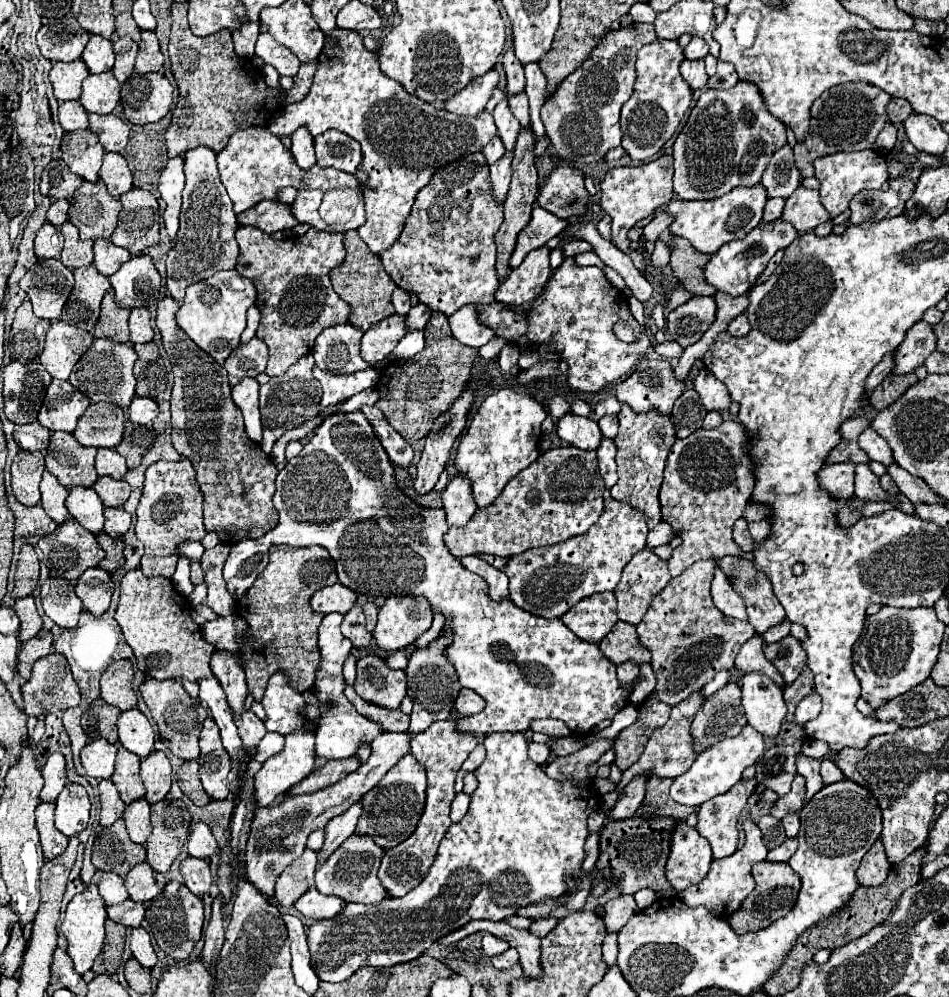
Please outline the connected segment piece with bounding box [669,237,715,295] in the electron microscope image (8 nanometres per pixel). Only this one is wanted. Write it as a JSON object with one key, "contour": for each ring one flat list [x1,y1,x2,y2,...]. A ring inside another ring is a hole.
{"contour":[[673,237,671,241,671,269,679,283,691,295,713,295,715,289,705,283,703,269,709,261,709,255,703,255,691,247,689,241,681,237]]}

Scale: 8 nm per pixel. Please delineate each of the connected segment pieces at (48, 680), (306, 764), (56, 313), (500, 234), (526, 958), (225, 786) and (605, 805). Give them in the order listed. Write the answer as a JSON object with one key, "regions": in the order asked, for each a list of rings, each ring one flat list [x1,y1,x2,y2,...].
{"regions":[[[51,653,47,657,35,661,31,677,21,687,21,693,23,693,23,699,25,699,25,713,35,715,35,717,45,717,45,715,55,713,55,711,65,711,69,707,79,705,79,701,81,701,81,693,79,693,77,681,73,679,69,663,59,653]],[[305,729,295,731,291,735,287,735,285,739,285,749,281,753,277,753,275,757,267,759,267,763,263,763,263,767,255,773,255,797,257,803,261,807,267,807,277,795,287,793,293,785,297,785,299,781,303,781,305,777,309,777,315,769,315,733,309,733]],[[37,259,29,273,19,281,19,287,29,295,37,317,59,319,73,283,73,271,59,259]],[[531,127,521,129,521,133,517,137,515,151,513,151,513,179,511,179,511,185,509,185,507,199,503,203,505,219,503,219,503,225,499,227,499,231,495,233,495,245,497,245,497,267,495,269,497,269,499,279,505,279,507,273,511,271,509,259,511,259,511,253,515,249,515,241,517,241,519,233,527,227,527,221,531,221,531,211,533,211,533,203,535,203,535,197,537,197,537,169,535,169,533,143,535,143,535,137,533,137]],[[477,919,477,921,469,921,467,925,463,925,463,929,455,929,455,933,449,933,447,937,441,937,439,943,441,945,451,945,457,943,459,939,475,933,475,931,489,931,491,935,507,941,511,947,515,947,519,951,521,957,521,967,523,967,523,975,525,977,539,977,541,969,539,969,539,955,541,955,541,939,535,937,533,933,525,931,525,929,515,929,503,921,489,921,489,919]],[[209,717,203,723,203,731,199,735,199,747,201,747,199,773,203,789,211,795,211,799,225,799,231,791,229,783,231,757,221,743,219,727]],[[697,691,697,693,693,693,693,697,687,697,687,701,681,701,679,705,673,707,669,721,667,721,663,727,659,727,659,729,651,735,651,739,649,739,649,743,647,743,643,755,639,757,639,761,637,761,635,765,631,765,631,769,623,771,623,779,621,779,621,783,617,785,616,790,601,796,601,810,603,812,608,813,615,806,620,793,627,787,627,783,629,783,633,777,645,775,645,777,659,777,659,779,665,779,665,777,667,777,667,779,675,779,675,777,683,775,683,773,693,765,693,761,697,759,697,753,693,751,691,723,693,723,695,713,701,709,703,703,705,703,703,691]]]}

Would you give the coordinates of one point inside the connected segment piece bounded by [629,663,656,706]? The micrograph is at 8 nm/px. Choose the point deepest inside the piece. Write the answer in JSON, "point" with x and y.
{"point":[641,691]}

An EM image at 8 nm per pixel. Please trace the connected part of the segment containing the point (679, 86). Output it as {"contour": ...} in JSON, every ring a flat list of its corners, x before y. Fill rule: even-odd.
{"contour":[[657,39,637,53,637,81,631,99,621,109,623,149,635,161,649,161,675,133,691,103,691,89,679,73,683,49,677,41]]}

